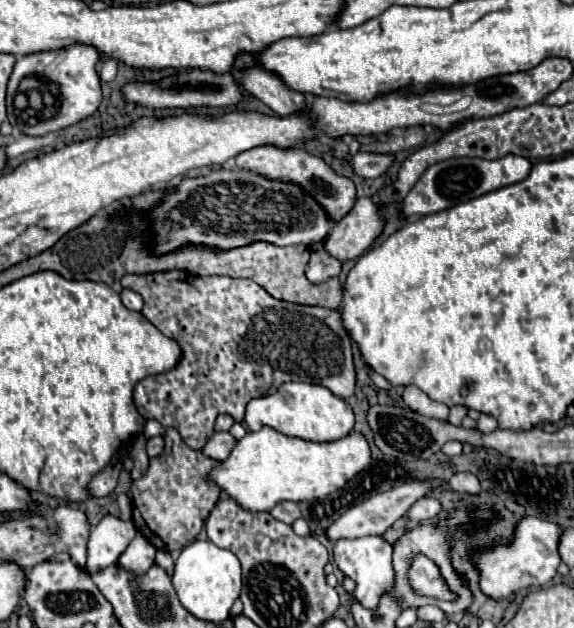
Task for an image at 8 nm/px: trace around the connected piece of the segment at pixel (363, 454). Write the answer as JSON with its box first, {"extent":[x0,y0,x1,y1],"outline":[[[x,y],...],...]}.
{"extent":[207,427,369,513],"outline":[[[271,427],[249,431],[239,439],[225,461],[207,475],[241,509],[261,513],[271,511],[281,501],[313,501],[343,487],[369,465],[369,445],[363,435],[351,433],[333,443],[313,443],[281,435]]]}

